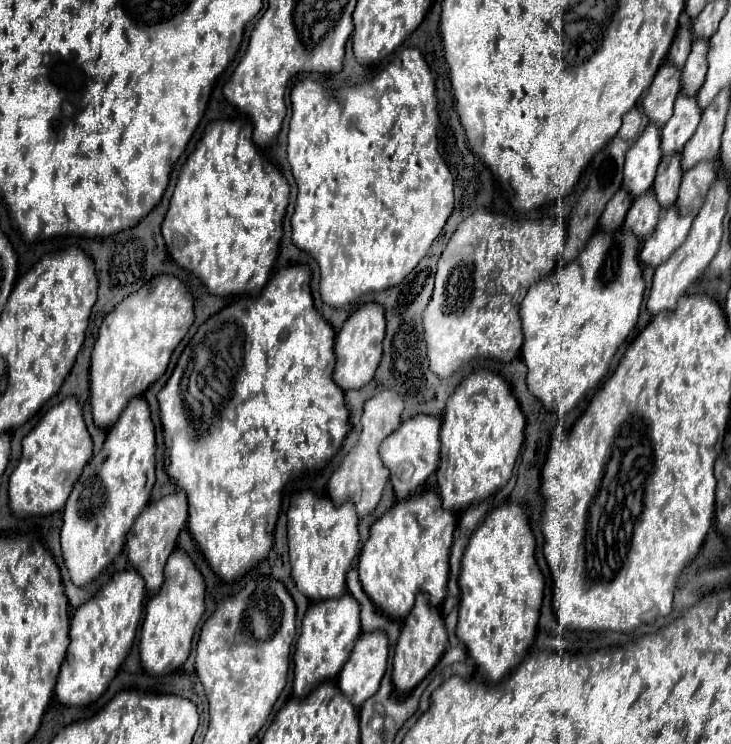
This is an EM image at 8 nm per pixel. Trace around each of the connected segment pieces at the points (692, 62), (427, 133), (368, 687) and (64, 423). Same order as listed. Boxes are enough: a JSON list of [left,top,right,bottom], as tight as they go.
[[681,39,709,95],[287,47,455,307],[339,633,389,709],[9,397,93,517]]

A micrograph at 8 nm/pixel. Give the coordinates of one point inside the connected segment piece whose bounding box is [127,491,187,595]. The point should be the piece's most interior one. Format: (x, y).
(154, 535)

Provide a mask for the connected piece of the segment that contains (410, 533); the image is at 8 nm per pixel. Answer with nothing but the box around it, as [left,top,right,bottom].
[359,491,457,619]

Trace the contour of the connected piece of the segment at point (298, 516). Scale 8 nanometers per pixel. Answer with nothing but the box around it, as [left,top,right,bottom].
[287,491,359,601]

